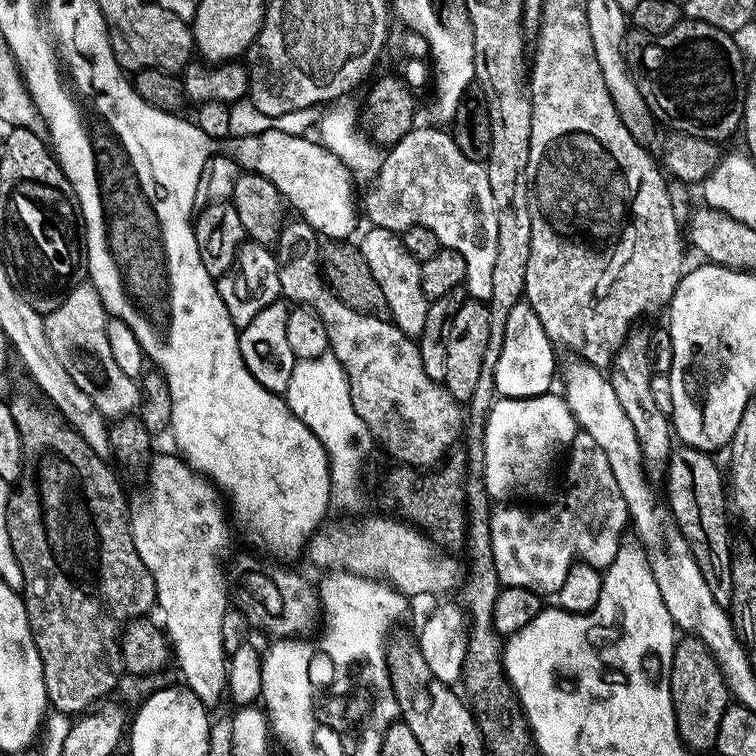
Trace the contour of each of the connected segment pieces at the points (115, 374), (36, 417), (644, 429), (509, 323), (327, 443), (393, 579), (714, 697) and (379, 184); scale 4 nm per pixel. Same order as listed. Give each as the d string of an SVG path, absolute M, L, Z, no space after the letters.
M82 282L53 312L44 316L44 329L50 346L54 346L54 354L58 354L62 366L66 366L66 374L74 378L74 386L94 402L105 418L116 422L139 409L140 386L133 377L122 374L118 362L114 362L108 337L109 319L96 287L91 282Z
M14 396L11 397L10 403L12 405L12 413L14 414L14 422L18 426L18 434L22 438L22 446L24 447L24 466L14 491L8 497L6 530L8 531L10 546L14 550L18 566L22 570L22 578L24 579L22 595L24 605L28 611L28 625L32 631L34 642L38 646L38 654L42 658L42 674L46 682L49 705L58 712L84 714L97 702L103 701L108 696L106 695L107 692L114 691L120 676L123 677L125 675L122 650L120 649L121 631L128 621L151 613L148 612L151 608L153 611L156 604L156 587L154 586L154 578L150 574L150 570L146 570L142 558L138 558L138 550L134 550L130 527L130 504L124 501L124 492L120 489L120 480L112 473L111 466L107 464L109 461L105 457L99 456L85 442L79 432L70 423L61 419L51 407L48 407L49 409L43 408L38 401L31 400L28 396Z
M633 330L628 333L624 345L610 365L610 379L614 392L618 396L619 405L630 418L631 425L638 436L638 443L644 455L644 468L653 481L663 481L668 470L668 457L672 455L674 447L674 433L670 423L670 416L658 410L650 394L650 382L653 376L650 362L647 358L647 331Z
M517 302L510 310L504 327L502 350L498 354L498 362L494 370L497 397L509 400L521 400L531 396L542 396L549 391L552 375L556 372L557 349L552 339L546 334L542 322L538 322L538 314L527 302Z
M324 355L311 361L312 376L293 374L288 377L286 399L290 410L322 442L328 452L328 469L332 479L332 504L352 514L360 504L360 475L364 472L364 459L374 449L372 431L354 410L348 376L335 356Z
M391 514L368 516L365 520L344 518L337 524L325 523L308 539L306 556L316 568L339 570L385 580L391 587L408 598L436 596L439 592L455 593L466 575L459 555L445 550L437 541L412 524Z
M684 634L677 639L670 670L670 694L681 742L694 754L711 753L716 746L722 714L730 703L730 693L714 654L694 635Z
M414 126L381 159L379 174L369 185L364 210L373 227L402 234L415 225L426 226L438 238L441 247L457 250L466 261L464 285L473 300L489 301L493 294L494 263L498 258L498 214L491 193L487 167L467 158L449 131L430 126Z

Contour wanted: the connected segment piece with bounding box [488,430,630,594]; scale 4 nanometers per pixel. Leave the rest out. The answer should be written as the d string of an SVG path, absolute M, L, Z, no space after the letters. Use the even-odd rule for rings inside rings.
M583 430L577 431L567 460L568 485L557 504L552 504L549 508L519 508L519 503L504 502L491 509L488 525L492 557L503 587L522 586L526 590L541 594L556 594L566 579L567 571L577 561L584 561L599 570L607 569L608 565L614 562L625 539L624 527L629 527L630 519L626 502L623 501L613 471L610 470L610 462L606 460L606 454L603 453L602 447L598 446L598 442L594 442L594 438L590 438L590 434Z

